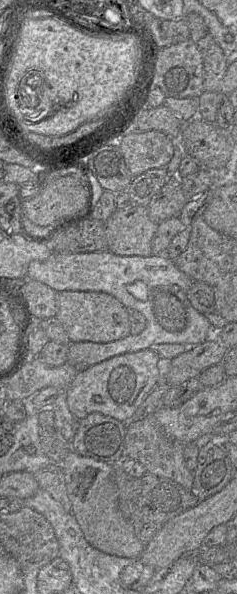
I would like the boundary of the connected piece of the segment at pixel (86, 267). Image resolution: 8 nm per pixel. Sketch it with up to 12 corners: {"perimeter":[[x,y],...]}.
{"perimeter":[[52,253],[27,278],[56,292],[105,292],[146,327],[70,343],[83,370],[162,343],[212,335],[193,280],[165,254]]}

